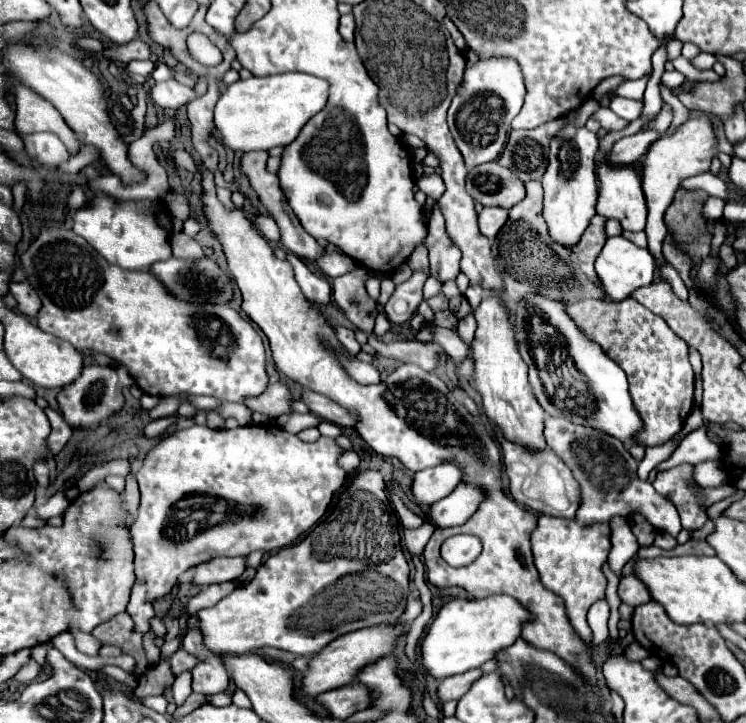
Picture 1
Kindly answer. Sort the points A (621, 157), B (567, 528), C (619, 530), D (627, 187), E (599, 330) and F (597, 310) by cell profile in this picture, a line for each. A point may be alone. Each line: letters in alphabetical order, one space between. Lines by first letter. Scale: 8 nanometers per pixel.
A
B
C
D
E F

